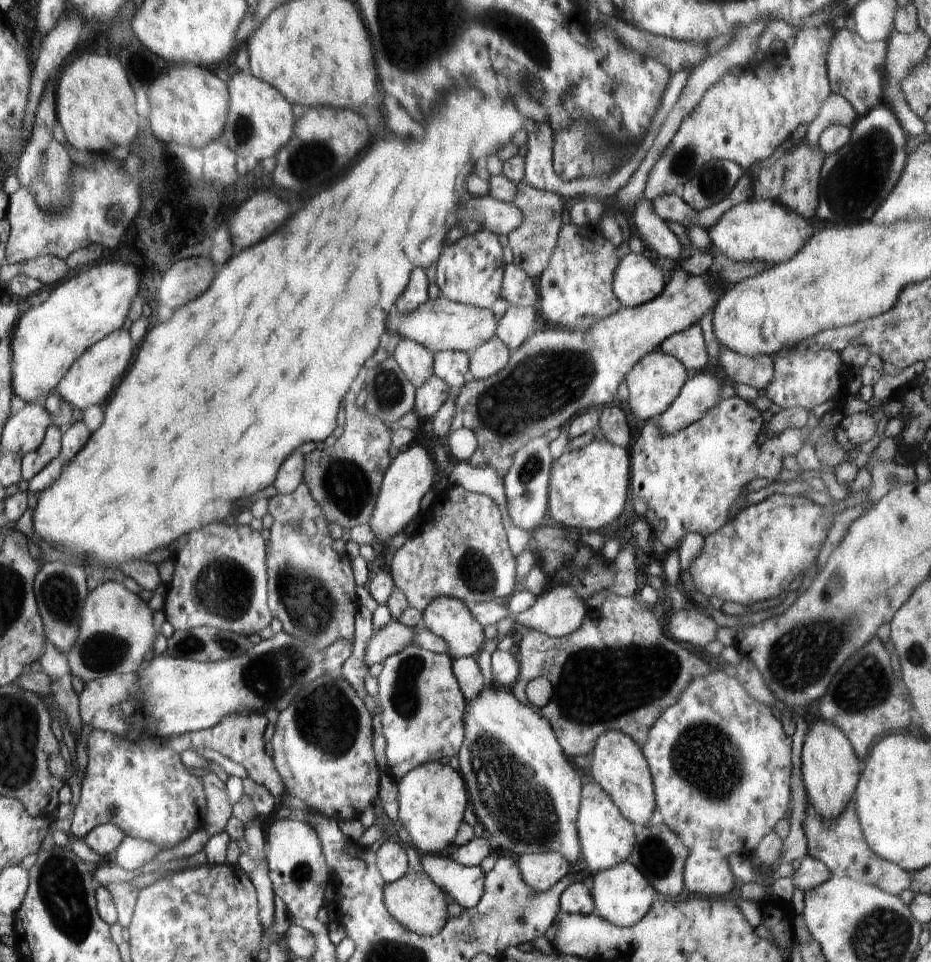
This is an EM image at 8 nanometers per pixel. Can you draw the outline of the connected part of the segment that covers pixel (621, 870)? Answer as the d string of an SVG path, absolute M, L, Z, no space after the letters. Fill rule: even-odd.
M622 861L593 876L591 893L594 899L595 913L620 928L634 926L636 922L646 916L646 912L655 902L654 887L633 863L627 861Z

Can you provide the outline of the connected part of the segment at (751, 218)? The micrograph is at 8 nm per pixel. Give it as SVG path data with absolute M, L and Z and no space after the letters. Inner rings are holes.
M775 200L744 201L735 204L724 216L708 228L715 255L734 262L764 262L778 264L790 260L814 234L811 220L802 218Z

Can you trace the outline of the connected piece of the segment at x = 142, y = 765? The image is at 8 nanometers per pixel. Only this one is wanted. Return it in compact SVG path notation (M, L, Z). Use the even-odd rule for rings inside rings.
M93 729L88 734L88 762L82 780L80 802L73 810L69 834L72 838L84 838L99 825L114 824L125 836L140 837L163 846L175 846L194 832L203 828L206 820L206 794L202 778L190 774L180 760L180 755L163 744L146 741L145 749L124 736Z

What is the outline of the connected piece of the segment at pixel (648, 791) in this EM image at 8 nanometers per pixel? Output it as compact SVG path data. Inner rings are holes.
M610 730L604 732L592 752L590 775L604 789L604 792L619 808L622 816L636 828L651 824L651 818L656 810L654 783L652 775L644 758L641 746L624 732Z

